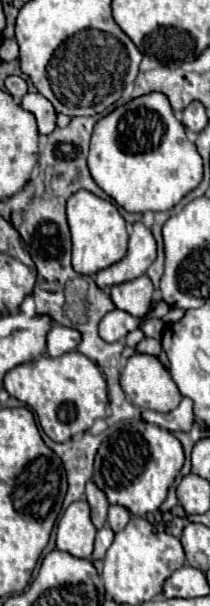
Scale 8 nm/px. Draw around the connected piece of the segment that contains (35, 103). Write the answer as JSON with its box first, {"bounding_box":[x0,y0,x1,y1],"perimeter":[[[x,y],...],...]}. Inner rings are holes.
{"bounding_box":[21,93,57,135],"perimeter":[[[27,93],[21,101],[21,107],[35,115],[41,135],[49,135],[55,129],[57,113],[55,113],[51,101],[47,101],[41,93]]]}

